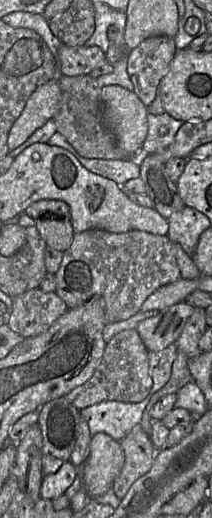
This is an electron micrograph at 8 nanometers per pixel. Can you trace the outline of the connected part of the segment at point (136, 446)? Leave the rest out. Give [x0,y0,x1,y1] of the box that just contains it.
[113,426,158,500]

